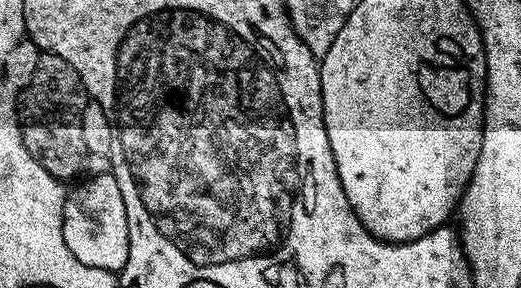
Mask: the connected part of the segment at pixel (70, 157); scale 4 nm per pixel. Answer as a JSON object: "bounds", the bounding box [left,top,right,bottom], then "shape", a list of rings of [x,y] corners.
{"bounds":[17,52,88,182],"shape":[[[52,52],[42,53],[32,78],[18,93],[17,119],[23,129],[25,150],[29,150],[36,162],[60,182],[74,181],[83,163],[88,163],[85,138],[81,135],[81,118],[88,102],[87,89],[77,70],[73,70],[65,58],[57,58]]]}

